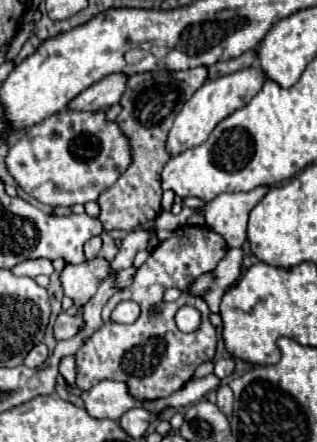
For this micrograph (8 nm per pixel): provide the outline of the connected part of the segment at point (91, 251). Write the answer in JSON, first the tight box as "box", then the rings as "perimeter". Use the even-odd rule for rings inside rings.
{"box":[84,236,102,260],"perimeter":[[[100,236],[90,238],[90,240],[86,242],[86,246],[84,246],[84,254],[86,254],[86,258],[88,258],[88,260],[96,258],[98,252],[100,252],[100,248],[102,248],[102,238],[100,238]]]}

